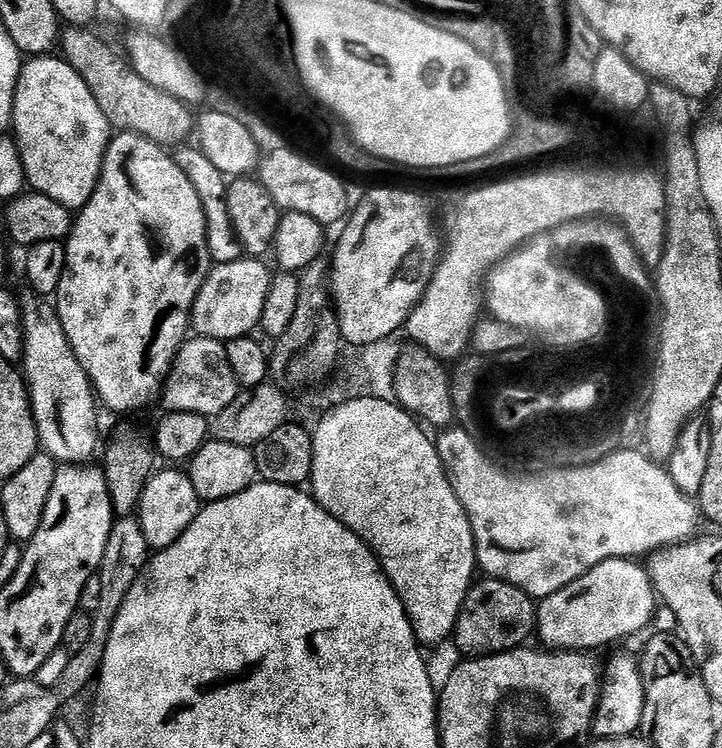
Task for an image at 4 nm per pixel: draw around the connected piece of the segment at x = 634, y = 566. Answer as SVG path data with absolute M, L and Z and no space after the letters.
M632 558L607 560L591 568L586 575L572 580L570 586L562 586L562 590L539 601L536 610L536 632L541 640L539 643L549 649L566 652L588 652L592 648L604 648L615 640L624 640L642 631L651 622L656 604L658 608L656 587L652 585L652 578L643 563Z

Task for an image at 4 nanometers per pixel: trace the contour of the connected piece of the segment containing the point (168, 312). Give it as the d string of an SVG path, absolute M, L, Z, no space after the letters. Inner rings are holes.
M117 131L109 139L108 149L104 152L104 161L100 166L100 177L96 183L94 194L88 200L88 205L79 209L74 223L66 239L66 266L62 274L62 282L58 282L58 290L54 297L54 305L62 330L77 356L82 370L88 375L99 403L104 404L112 412L140 412L152 403L161 399L164 384L171 373L173 360L179 354L190 336L192 323L192 307L198 298L206 273L210 268L210 253L208 251L208 223L204 217L203 204L195 193L194 186L186 174L175 164L173 157L159 144L150 138L133 132Z

